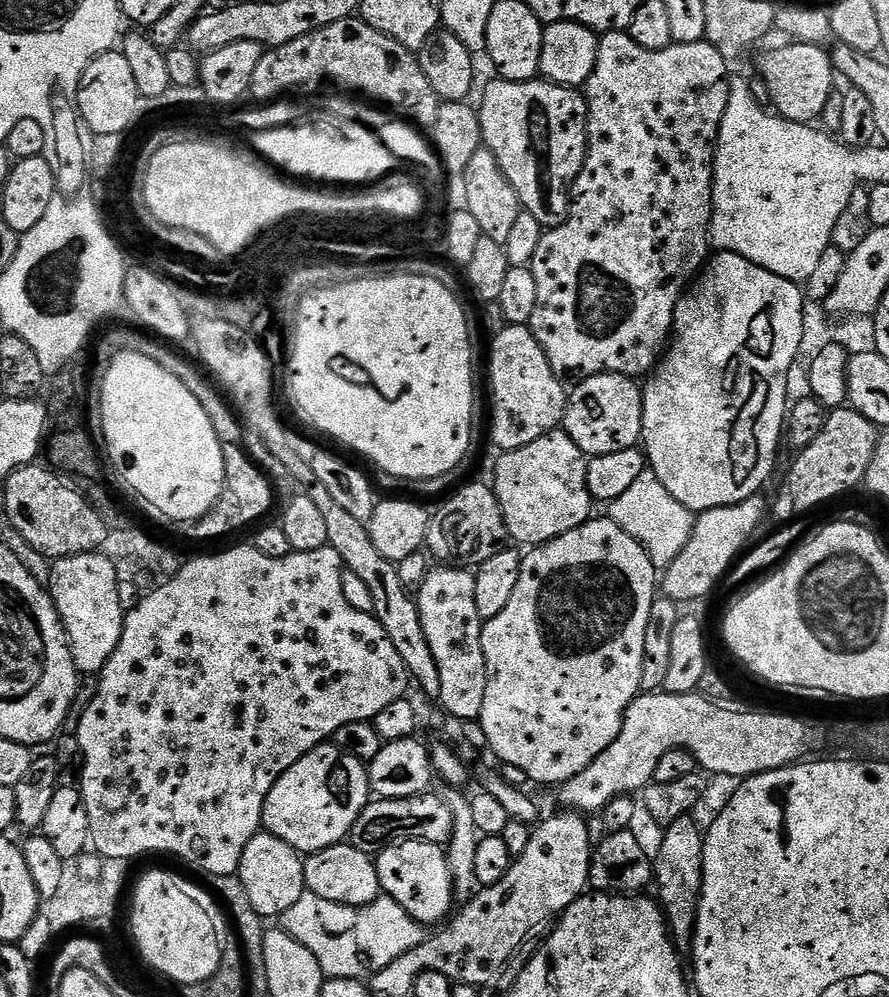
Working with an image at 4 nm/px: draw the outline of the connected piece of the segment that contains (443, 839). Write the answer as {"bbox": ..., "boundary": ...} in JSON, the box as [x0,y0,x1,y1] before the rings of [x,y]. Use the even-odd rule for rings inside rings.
{"bbox":[350,794,452,854],"boundary":[[[421,794],[401,800],[377,799],[362,810],[358,822],[354,822],[350,833],[350,842],[353,846],[369,854],[378,854],[383,848],[407,840],[444,846],[451,839],[452,815],[446,802],[442,802],[436,794]]]}

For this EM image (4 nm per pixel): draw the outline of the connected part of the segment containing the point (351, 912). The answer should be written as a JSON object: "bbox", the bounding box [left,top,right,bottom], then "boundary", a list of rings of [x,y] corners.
{"bbox":[282,891,426,980],"boundary":[[[305,891],[303,898],[298,902],[294,902],[294,906],[290,906],[290,910],[284,912],[282,927],[284,931],[289,932],[298,942],[302,942],[302,946],[306,946],[306,950],[310,950],[310,954],[314,954],[314,958],[318,958],[318,966],[324,972],[325,977],[333,976],[334,978],[358,978],[359,980],[363,980],[371,977],[372,973],[382,970],[382,966],[390,966],[390,962],[394,962],[394,958],[406,954],[406,950],[414,950],[419,944],[423,944],[426,939],[425,925],[420,924],[414,918],[410,918],[406,914],[406,910],[402,910],[402,906],[398,906],[398,902],[394,902],[390,897],[383,894],[374,902],[370,902],[361,908],[355,908],[354,906],[335,904],[329,900],[323,900],[322,898],[318,898],[318,894]]]}

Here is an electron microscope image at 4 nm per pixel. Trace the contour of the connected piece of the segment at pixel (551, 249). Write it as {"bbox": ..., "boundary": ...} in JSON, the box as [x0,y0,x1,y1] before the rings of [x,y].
{"bbox":[530,31,730,382],"boundary":[[[627,31],[606,32],[600,36],[598,58],[594,62],[594,70],[590,74],[590,78],[586,85],[586,99],[588,101],[588,149],[586,150],[584,165],[578,174],[578,178],[572,183],[568,216],[557,226],[557,228],[549,228],[545,231],[544,237],[538,242],[538,250],[534,250],[534,258],[530,265],[532,273],[534,274],[534,283],[538,286],[538,307],[534,310],[534,318],[530,325],[532,337],[540,343],[542,350],[546,354],[546,358],[550,362],[550,366],[554,370],[554,374],[562,382],[569,382],[568,380],[572,380],[571,382],[579,382],[586,379],[588,376],[601,376],[604,372],[612,372],[616,376],[626,376],[629,378],[644,378],[655,369],[658,361],[661,359],[662,353],[665,351],[666,345],[669,343],[672,334],[672,319],[674,318],[676,303],[680,301],[680,297],[684,295],[686,289],[689,287],[690,281],[701,271],[701,269],[703,269],[710,256],[710,229],[712,226],[712,166],[716,162],[716,139],[720,133],[722,114],[726,114],[728,86],[730,83],[728,68],[730,68],[729,61],[724,60],[722,54],[718,54],[718,50],[714,50],[714,46],[709,44],[705,39],[699,40],[698,42],[690,42],[689,44],[673,43],[666,50],[642,50],[642,46],[638,46],[638,42],[634,42],[634,38],[630,38]]]}

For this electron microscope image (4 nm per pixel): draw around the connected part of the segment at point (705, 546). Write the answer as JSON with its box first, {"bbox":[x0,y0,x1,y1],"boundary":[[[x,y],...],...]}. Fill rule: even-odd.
{"bbox":[662,494,764,600],"boundary":[[[757,494],[737,504],[711,508],[695,517],[692,533],[686,546],[662,572],[662,592],[667,599],[700,600],[716,588],[716,583],[727,577],[738,557],[749,547],[752,535],[764,520],[763,495]]]}

